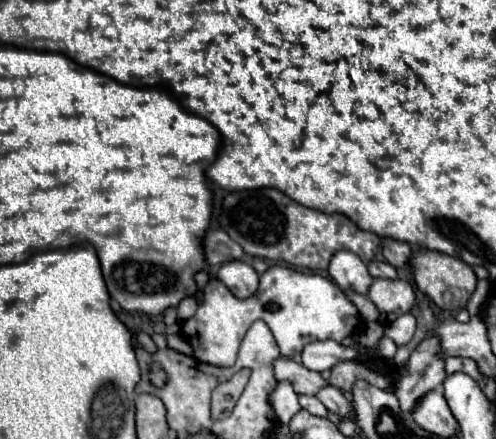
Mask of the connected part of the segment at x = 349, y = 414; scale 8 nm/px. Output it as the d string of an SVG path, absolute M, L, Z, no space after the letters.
M326 385L318 391L316 395L324 405L326 409L338 413L340 417L346 417L350 421L356 421L356 415L354 415L354 409L352 409L352 403L348 403L348 399L344 397L344 393L332 385Z

